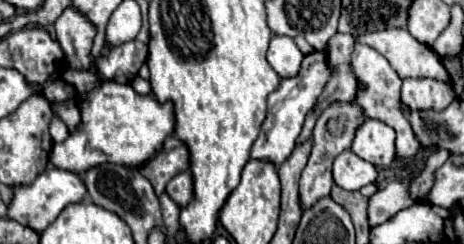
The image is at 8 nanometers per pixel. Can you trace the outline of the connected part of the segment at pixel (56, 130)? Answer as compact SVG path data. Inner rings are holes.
M54 114L52 116L52 122L50 122L50 134L52 134L52 138L54 138L54 142L64 142L66 138L68 138L68 128L66 128L66 124L64 124L64 120L58 116L58 114Z

